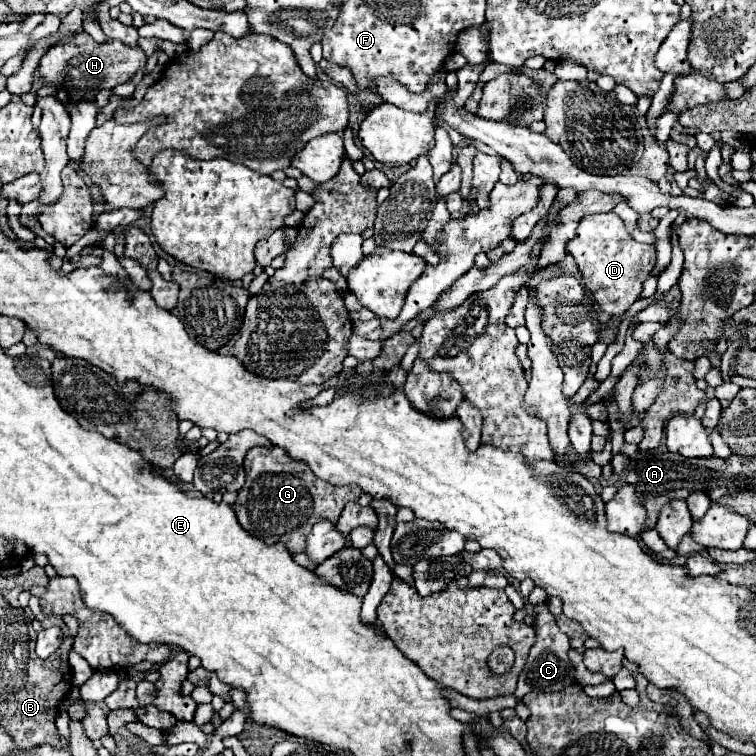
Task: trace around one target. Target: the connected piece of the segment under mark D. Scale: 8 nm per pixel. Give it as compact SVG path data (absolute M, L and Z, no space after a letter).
M616 213L586 215L576 229L576 237L566 243L566 251L576 259L584 285L592 291L600 309L608 315L622 315L630 309L642 293L642 283L656 265L654 245L634 241Z

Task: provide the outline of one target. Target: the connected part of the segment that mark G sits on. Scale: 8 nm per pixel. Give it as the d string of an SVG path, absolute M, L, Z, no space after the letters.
M252 447L244 457L246 483L238 491L238 501L234 503L240 525L268 545L282 541L290 553L306 551L306 537L312 525L322 519L336 523L344 505L348 501L358 501L362 495L355 484L330 485L308 469L310 467L304 463L288 459L280 447Z

